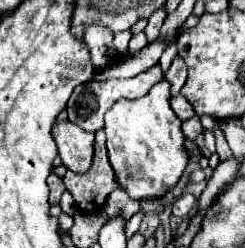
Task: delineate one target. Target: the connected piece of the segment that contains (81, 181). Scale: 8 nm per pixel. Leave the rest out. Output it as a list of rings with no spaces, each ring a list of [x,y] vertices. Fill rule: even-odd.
[[[105,130],[95,134],[95,158],[93,166],[85,174],[69,172],[63,176],[65,188],[73,194],[75,204],[81,212],[93,212],[103,208],[107,196],[119,188],[117,176],[113,176],[113,168],[109,164],[107,148],[105,148]]]

